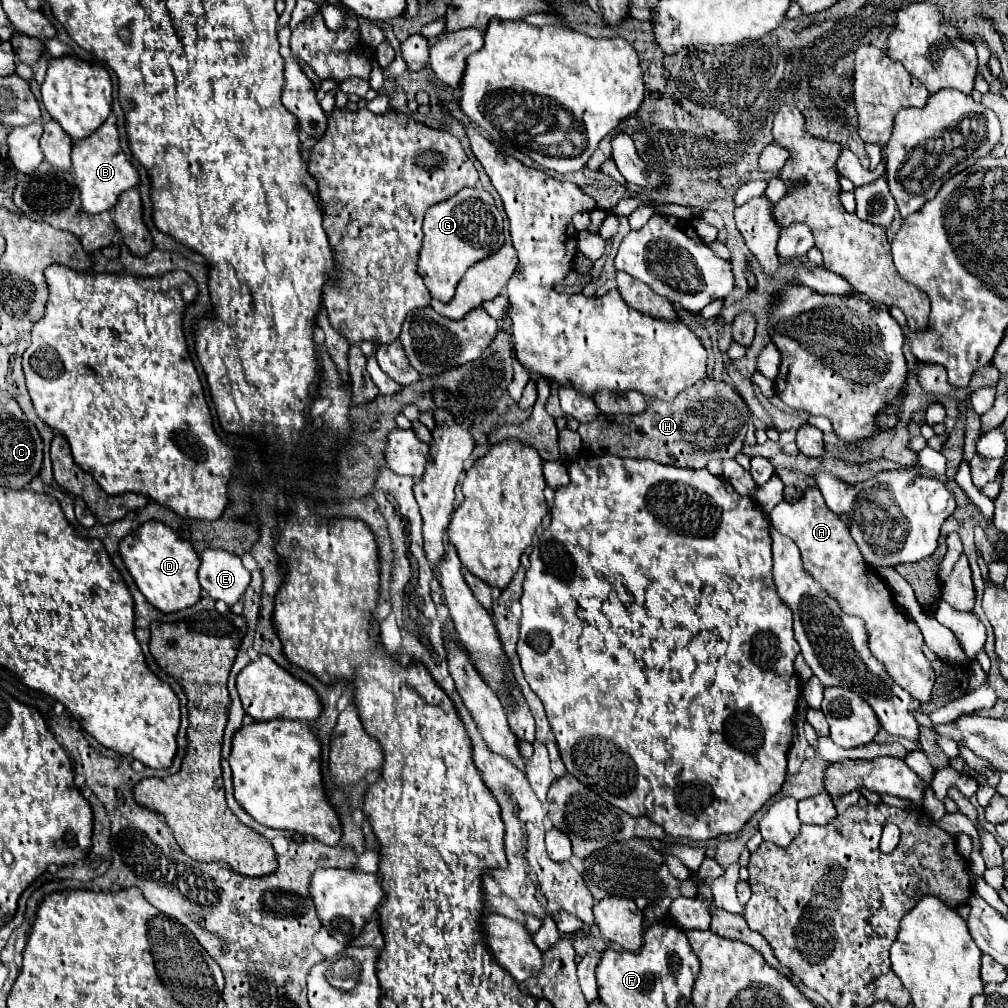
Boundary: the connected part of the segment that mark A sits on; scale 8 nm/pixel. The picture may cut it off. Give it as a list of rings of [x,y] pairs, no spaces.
[[[810,488],[804,498],[794,504],[776,504],[770,512],[770,520],[780,534],[786,534],[796,542],[802,554],[804,570],[810,572],[822,588],[832,592],[836,600],[840,600],[844,612],[866,622],[870,650],[876,658],[880,658],[880,662],[886,664],[896,684],[910,692],[916,702],[928,702],[934,686],[934,670],[922,654],[924,638],[920,628],[904,616],[902,608],[892,600],[886,584],[874,574],[872,568],[868,568],[848,528],[832,510],[828,510],[822,494],[816,488]]]

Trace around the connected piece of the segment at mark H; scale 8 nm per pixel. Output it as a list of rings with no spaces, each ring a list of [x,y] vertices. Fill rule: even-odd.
[[[706,376],[698,380],[694,386],[680,392],[680,396],[676,396],[672,402],[664,402],[658,398],[646,398],[646,402],[648,406],[640,414],[632,414],[632,416],[620,414],[614,416],[614,420],[606,420],[606,416],[612,414],[602,414],[588,424],[580,424],[578,434],[582,436],[582,444],[596,456],[614,454],[620,458],[650,458],[654,462],[670,464],[676,468],[704,468],[712,458],[714,460],[734,458],[744,444],[746,428],[750,422],[750,410],[742,400],[742,396],[722,380],[714,380],[712,376]]]

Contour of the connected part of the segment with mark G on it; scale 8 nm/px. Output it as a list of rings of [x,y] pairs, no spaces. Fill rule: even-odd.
[[[462,188],[452,198],[434,204],[424,216],[424,240],[418,258],[418,274],[422,276],[432,298],[450,302],[466,268],[486,258],[504,244],[502,216],[484,188]],[[470,230],[470,234],[468,234]],[[470,236],[470,242],[468,242]]]

